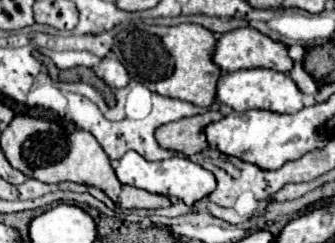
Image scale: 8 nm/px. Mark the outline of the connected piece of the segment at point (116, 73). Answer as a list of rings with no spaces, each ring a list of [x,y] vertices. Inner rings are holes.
[[[106,56],[100,60],[100,64],[96,66],[96,76],[102,78],[110,88],[124,88],[128,86],[128,72],[126,68],[112,56]]]

